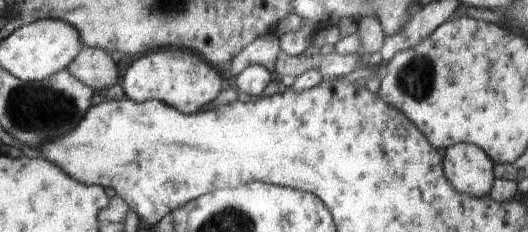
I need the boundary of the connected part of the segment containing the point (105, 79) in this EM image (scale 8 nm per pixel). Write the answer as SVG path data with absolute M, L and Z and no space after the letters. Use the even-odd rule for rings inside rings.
M84 46L67 70L78 81L104 94L106 87L118 81L118 67L102 48Z

